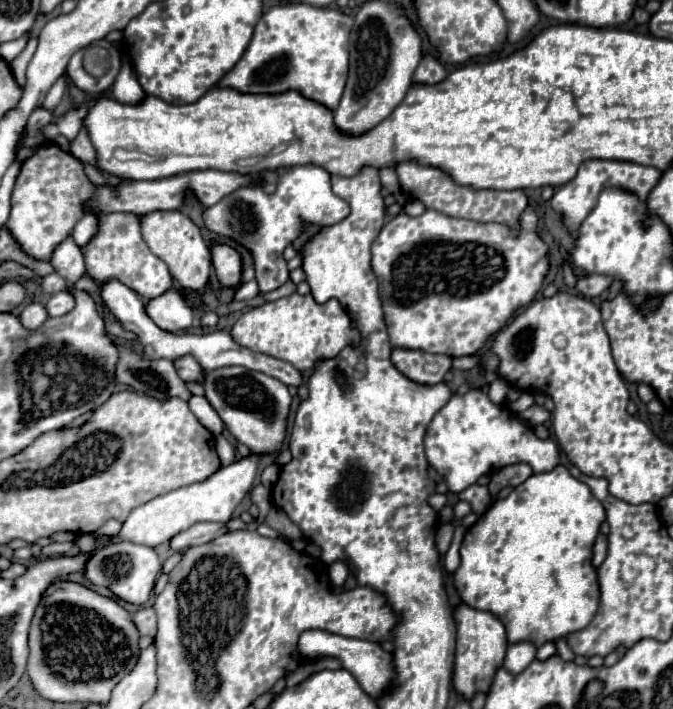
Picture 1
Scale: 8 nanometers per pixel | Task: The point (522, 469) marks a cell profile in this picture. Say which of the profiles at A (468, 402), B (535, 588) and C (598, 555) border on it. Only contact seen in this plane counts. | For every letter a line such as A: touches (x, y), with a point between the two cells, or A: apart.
A: touches (514, 464)
B: touches (523, 481)
C: apart

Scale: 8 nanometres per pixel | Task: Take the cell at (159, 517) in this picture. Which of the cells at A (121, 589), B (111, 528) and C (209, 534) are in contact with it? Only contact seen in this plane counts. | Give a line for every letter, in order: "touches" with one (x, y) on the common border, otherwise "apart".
A: touches (126, 540)
B: touches (110, 537)
C: touches (195, 523)

